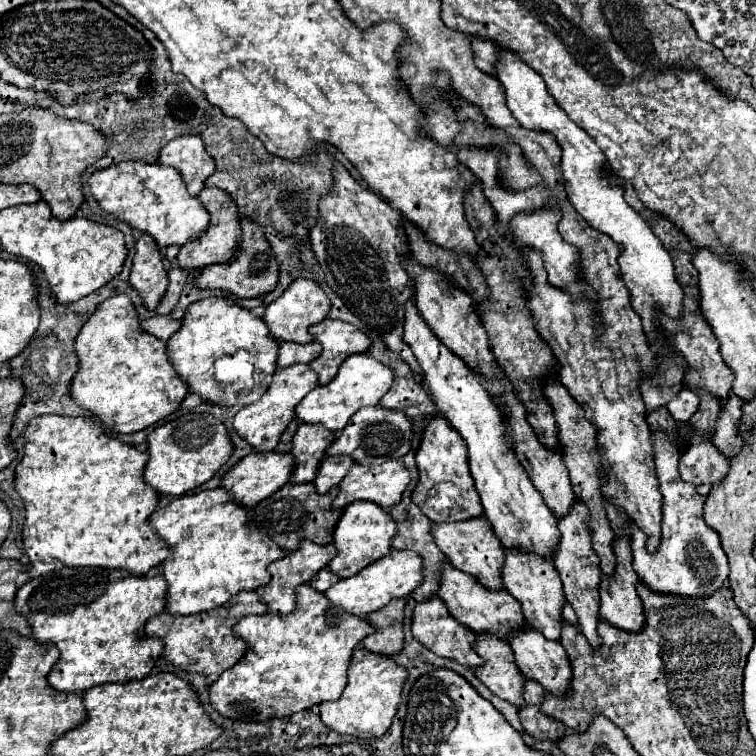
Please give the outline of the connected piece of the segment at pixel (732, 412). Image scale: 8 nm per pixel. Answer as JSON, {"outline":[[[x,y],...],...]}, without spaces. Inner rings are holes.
{"outline":[[[730,393],[730,397],[722,403],[720,413],[716,417],[716,427],[714,427],[714,441],[718,443],[716,447],[720,447],[720,451],[730,457],[734,455],[740,447],[742,441],[738,439],[738,421],[742,417],[742,399],[736,397],[734,393]]]}

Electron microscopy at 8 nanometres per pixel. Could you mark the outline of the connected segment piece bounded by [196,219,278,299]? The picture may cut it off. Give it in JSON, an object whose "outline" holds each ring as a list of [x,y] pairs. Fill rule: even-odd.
{"outline":[[[242,219],[240,229],[242,229],[242,243],[240,243],[240,249],[234,255],[234,259],[228,263],[210,265],[210,267],[202,269],[200,275],[196,277],[196,285],[200,289],[222,289],[222,291],[228,291],[236,297],[252,299],[252,297],[262,297],[264,293],[268,293],[276,287],[278,263],[274,261],[270,245],[268,245],[264,233],[260,231],[260,225],[256,225],[248,219]]]}

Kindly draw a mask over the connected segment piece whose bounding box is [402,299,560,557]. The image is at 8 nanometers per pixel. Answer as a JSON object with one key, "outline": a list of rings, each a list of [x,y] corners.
{"outline":[[[412,299],[406,303],[402,339],[404,343],[408,343],[408,347],[412,349],[422,367],[420,385],[428,391],[430,399],[438,407],[438,413],[444,415],[446,421],[466,441],[468,465],[484,507],[484,517],[492,523],[492,529],[502,541],[502,545],[522,547],[524,551],[550,557],[552,549],[560,539],[556,517],[544,505],[542,495],[528,479],[528,473],[524,473],[524,467],[516,459],[516,453],[508,447],[506,443],[508,431],[500,409],[492,405],[492,399],[478,383],[474,371],[458,355],[454,355],[444,343],[440,343],[440,339],[430,331],[430,327],[420,317]]]}

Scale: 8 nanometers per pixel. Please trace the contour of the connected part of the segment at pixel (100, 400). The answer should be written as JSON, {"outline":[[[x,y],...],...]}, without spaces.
{"outline":[[[116,295],[96,307],[96,311],[80,329],[74,343],[74,351],[78,357],[78,373],[72,377],[68,395],[74,399],[76,405],[86,407],[96,417],[100,417],[100,421],[108,429],[116,429],[118,435],[136,433],[140,429],[146,429],[148,425],[154,425],[156,421],[174,413],[188,393],[186,383],[178,379],[166,357],[166,343],[140,329],[134,305],[128,295]]]}

